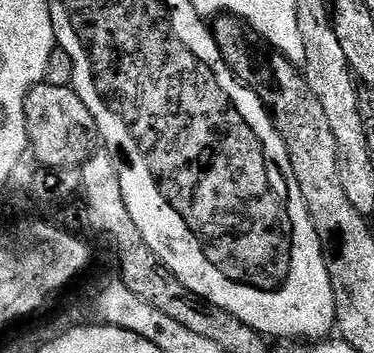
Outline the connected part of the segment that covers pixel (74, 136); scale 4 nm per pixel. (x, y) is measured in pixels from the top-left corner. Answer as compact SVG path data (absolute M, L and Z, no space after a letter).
M43 81L35 88L31 88L29 95L25 97L25 123L29 137L29 150L37 157L38 167L46 170L55 168L75 170L89 159L94 149L93 133L97 125L91 112L87 112L87 104L79 100L72 85L55 87Z

